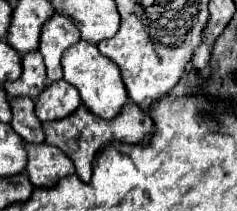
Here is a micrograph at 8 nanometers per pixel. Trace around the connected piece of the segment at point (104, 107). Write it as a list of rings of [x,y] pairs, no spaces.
[[[78,41],[74,43],[62,57],[62,67],[64,67],[64,79],[72,83],[80,97],[82,103],[98,117],[102,119],[114,119],[120,109],[130,101],[128,91],[124,91],[124,81],[120,79],[120,69],[112,59],[104,59],[104,55],[98,53],[98,47],[88,41]]]

